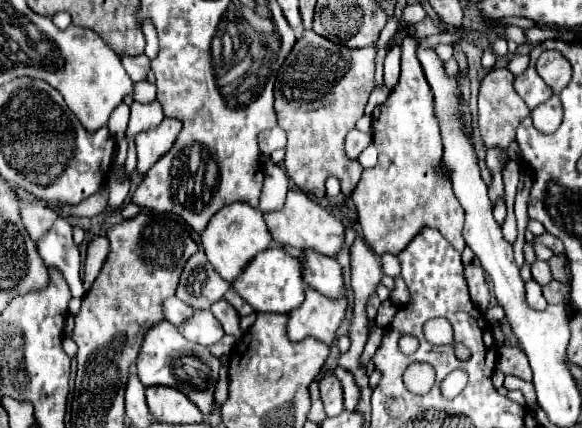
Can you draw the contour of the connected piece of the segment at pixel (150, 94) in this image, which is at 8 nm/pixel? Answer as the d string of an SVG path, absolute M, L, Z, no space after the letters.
M150 82L136 84L134 92L132 92L132 98L136 102L152 102L152 100L156 100L156 86L150 84Z

